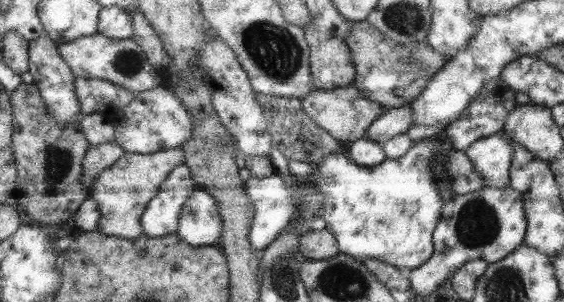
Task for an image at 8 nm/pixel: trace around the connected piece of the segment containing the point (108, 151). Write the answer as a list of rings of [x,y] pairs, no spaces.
[[[114,140],[97,146],[90,145],[82,162],[83,176],[81,176],[82,185],[89,190],[87,198],[91,199],[90,189],[94,185],[93,181],[97,179],[97,175],[113,166],[113,163],[117,162],[117,159],[125,153]]]

